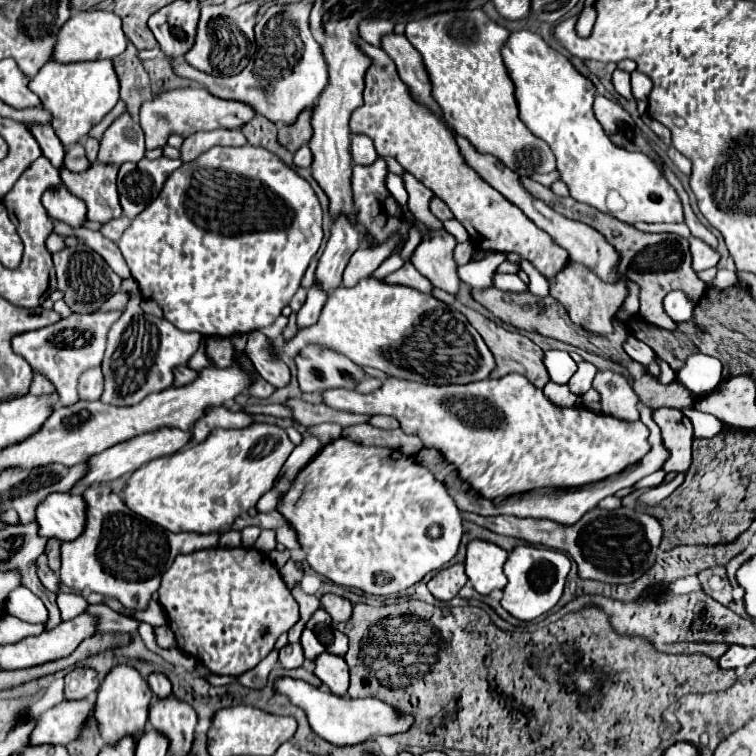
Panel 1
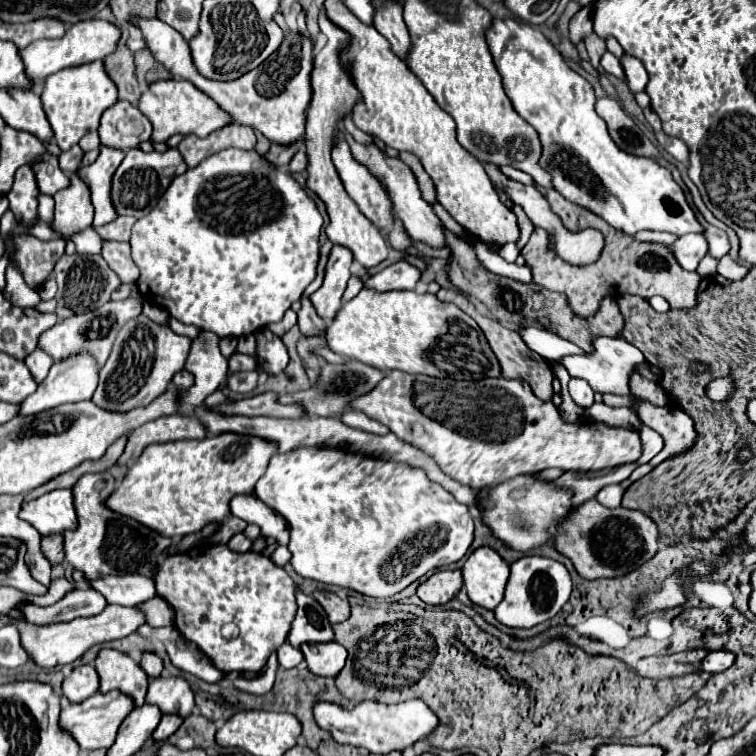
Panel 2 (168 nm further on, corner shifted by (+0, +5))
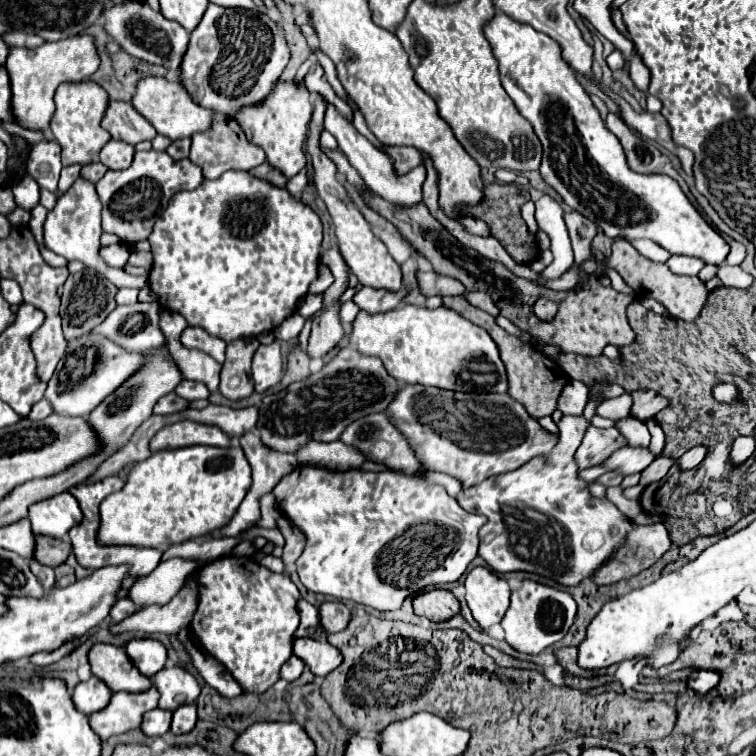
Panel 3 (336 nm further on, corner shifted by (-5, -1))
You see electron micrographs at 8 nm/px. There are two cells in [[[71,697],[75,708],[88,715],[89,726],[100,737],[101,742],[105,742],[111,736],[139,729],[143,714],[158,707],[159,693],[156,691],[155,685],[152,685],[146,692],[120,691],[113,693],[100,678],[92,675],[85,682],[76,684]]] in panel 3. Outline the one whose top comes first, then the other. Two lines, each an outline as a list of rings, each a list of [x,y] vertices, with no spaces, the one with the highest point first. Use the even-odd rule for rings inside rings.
[[[92,675],[85,682],[76,684],[71,697],[77,710],[92,715],[93,712],[107,707],[112,695],[112,690],[100,678]]]
[[[155,685],[146,692],[115,692],[107,707],[88,715],[89,726],[105,742],[111,736],[139,729],[143,714],[158,707],[159,693]]]

